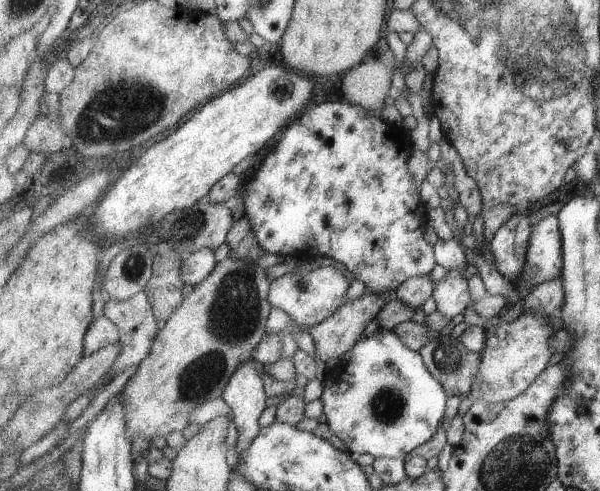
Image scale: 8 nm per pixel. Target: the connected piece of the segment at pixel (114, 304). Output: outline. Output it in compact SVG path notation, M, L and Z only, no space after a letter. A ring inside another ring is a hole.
M146 292L138 293L128 300L106 297L104 316L117 324L121 336L122 352L116 363L114 363L113 369L108 373L108 376L112 379L120 372L126 370L127 367L130 367L130 365L135 365L138 368L144 362L144 359L151 355L152 347L156 337L159 335L158 321L155 317L150 297Z

